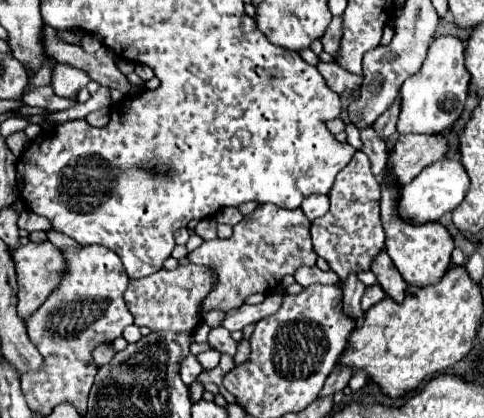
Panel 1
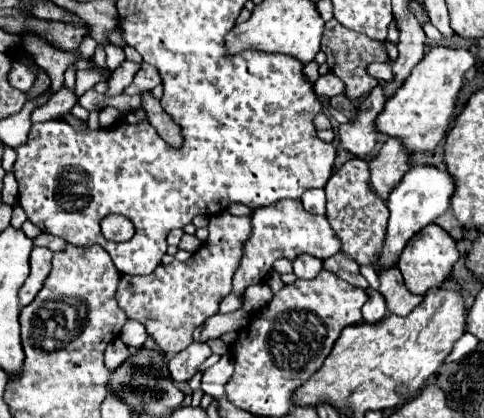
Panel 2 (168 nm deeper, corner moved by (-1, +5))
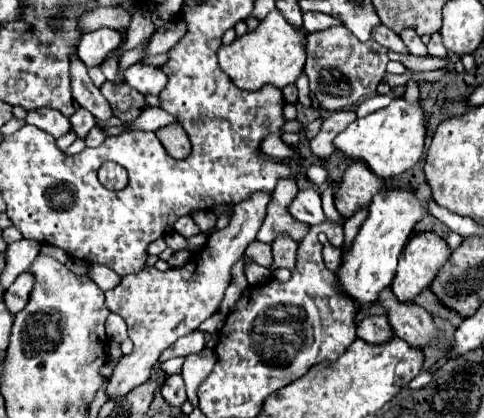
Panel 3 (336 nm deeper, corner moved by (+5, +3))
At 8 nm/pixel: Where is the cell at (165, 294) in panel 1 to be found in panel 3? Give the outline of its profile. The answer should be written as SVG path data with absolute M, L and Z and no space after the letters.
M256 192L244 204L238 204L230 224L222 230L214 230L208 236L204 250L194 252L190 262L182 268L168 268L166 272L160 272L154 266L148 266L142 272L124 276L116 288L106 292L106 306L110 312L126 320L130 340L134 342L132 354L124 356L110 376L106 388L108 400L120 400L120 396L126 396L134 386L144 384L150 378L150 368L158 362L166 348L170 348L180 336L194 332L206 318L216 314L230 284L232 266L244 256L246 248L256 238L256 232L266 216L268 200L270 194Z

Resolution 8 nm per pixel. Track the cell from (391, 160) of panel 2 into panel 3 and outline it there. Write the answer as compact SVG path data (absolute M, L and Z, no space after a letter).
M354 162L342 176L340 190L334 194L336 208L344 218L350 218L360 208L372 202L372 196L384 188L384 180L376 176L366 164Z

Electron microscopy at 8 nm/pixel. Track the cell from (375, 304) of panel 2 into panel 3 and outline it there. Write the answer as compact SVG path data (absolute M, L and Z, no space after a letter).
M366 316L358 324L356 334L358 334L358 338L362 338L370 344L380 344L392 336L392 328L390 328L386 316Z

